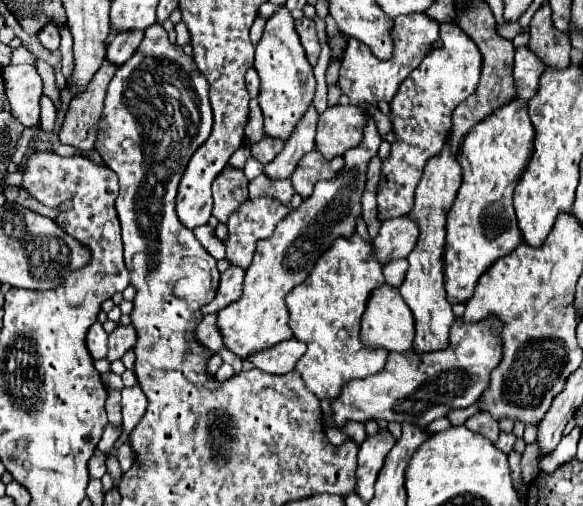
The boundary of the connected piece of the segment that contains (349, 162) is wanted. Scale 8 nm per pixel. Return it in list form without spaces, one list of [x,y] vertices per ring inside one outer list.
[[[370,118],[360,146],[344,154],[346,164],[342,174],[334,180],[318,182],[314,186],[314,194],[306,198],[298,210],[292,210],[270,238],[258,240],[254,260],[246,270],[242,296],[218,312],[216,318],[216,328],[222,334],[224,348],[234,352],[240,360],[292,338],[284,298],[290,290],[294,290],[294,286],[306,280],[326,246],[330,246],[338,236],[350,236],[356,232],[356,218],[362,214],[360,198],[366,184],[366,168],[370,158],[376,156],[380,142],[382,138]]]

